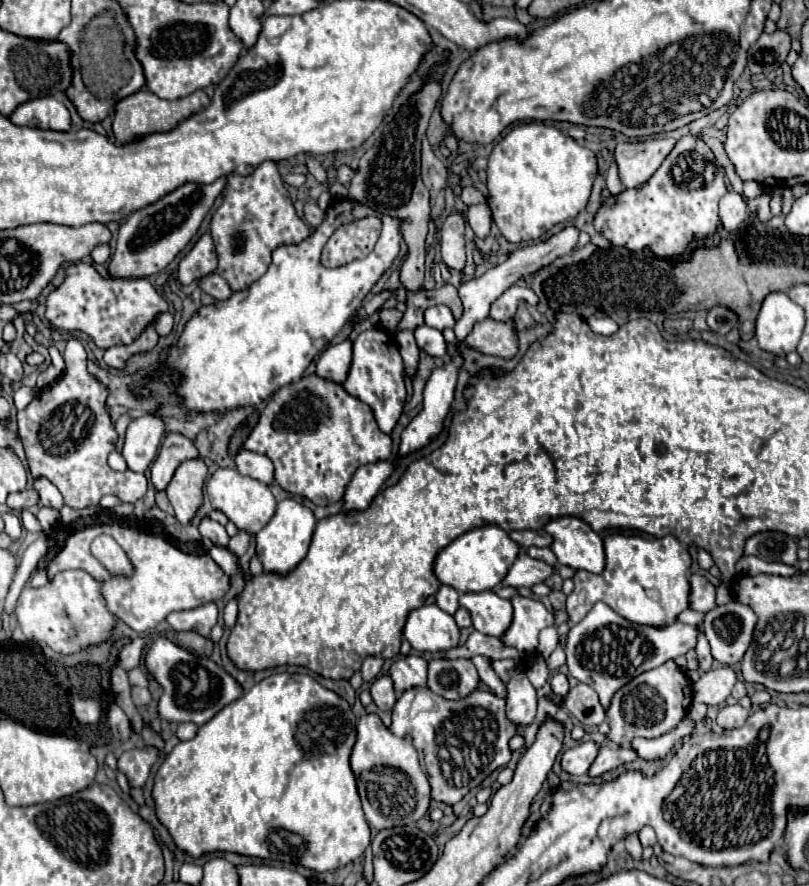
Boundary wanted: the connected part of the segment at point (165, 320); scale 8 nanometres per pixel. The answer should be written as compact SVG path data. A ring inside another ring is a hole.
M164 313L164 315L156 317L154 327L156 327L158 335L162 335L162 337L170 335L170 333L172 333L172 329L174 329L174 317L172 317L172 313Z

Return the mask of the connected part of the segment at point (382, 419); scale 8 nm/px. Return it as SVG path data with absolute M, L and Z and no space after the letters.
M372 327L362 331L352 345L352 363L342 387L356 399L370 405L378 427L384 433L390 433L398 423L406 399L404 389L404 363L398 353L398 345L394 337L382 327Z

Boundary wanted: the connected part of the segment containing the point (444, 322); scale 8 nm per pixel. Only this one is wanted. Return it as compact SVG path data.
M434 305L430 307L430 311L426 311L426 325L438 329L438 331L444 331L448 327L454 327L454 317L452 317L452 311L444 305Z

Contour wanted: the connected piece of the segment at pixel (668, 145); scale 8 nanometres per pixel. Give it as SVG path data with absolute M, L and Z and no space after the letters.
M648 139L648 141L634 141L634 143L618 143L616 145L616 165L618 177L624 189L644 185L656 169L662 165L666 155L676 145L674 139Z

